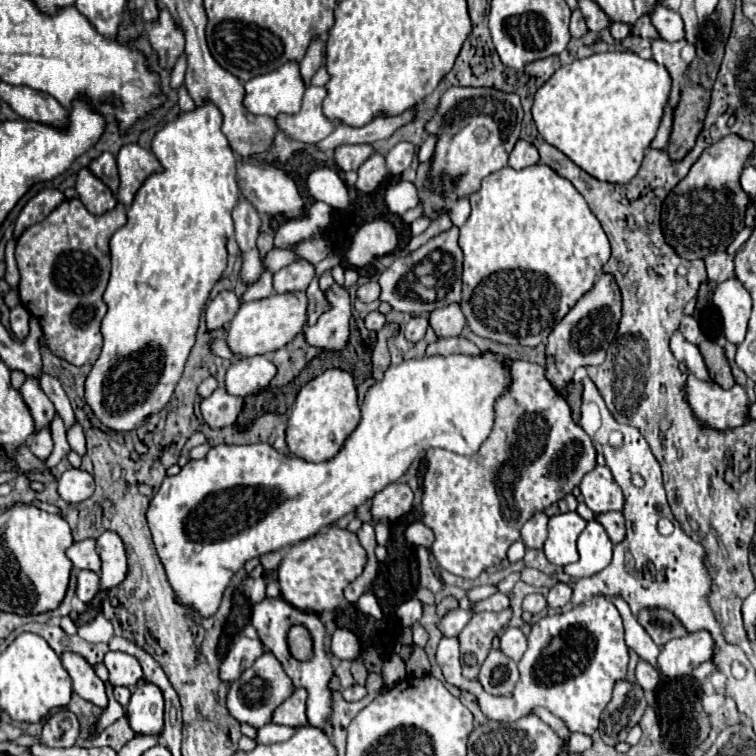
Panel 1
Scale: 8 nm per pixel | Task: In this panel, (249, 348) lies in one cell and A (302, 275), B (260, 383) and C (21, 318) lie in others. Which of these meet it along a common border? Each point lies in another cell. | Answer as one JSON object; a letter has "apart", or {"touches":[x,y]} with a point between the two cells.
{"A":{"touches":[289,291]},"B":{"touches":[253,355]},"C":"apart"}

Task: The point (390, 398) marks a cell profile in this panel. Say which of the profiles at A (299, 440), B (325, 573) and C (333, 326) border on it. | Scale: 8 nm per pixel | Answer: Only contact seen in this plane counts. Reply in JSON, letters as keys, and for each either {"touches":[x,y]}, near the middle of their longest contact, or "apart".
{"A":{"touches":[337,452]},"B":{"touches":[309,537]},"C":"apart"}

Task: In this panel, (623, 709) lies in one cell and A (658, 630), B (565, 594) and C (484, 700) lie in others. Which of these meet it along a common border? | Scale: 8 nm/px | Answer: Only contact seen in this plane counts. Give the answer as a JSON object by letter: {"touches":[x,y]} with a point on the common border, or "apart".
{"A":"apart","B":"apart","C":{"touches":[608,702]}}

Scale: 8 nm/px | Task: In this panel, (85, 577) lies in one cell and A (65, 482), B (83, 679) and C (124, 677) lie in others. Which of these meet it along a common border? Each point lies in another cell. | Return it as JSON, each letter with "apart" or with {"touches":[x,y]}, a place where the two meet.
{"A":"apart","B":"apart","C":"apart"}

